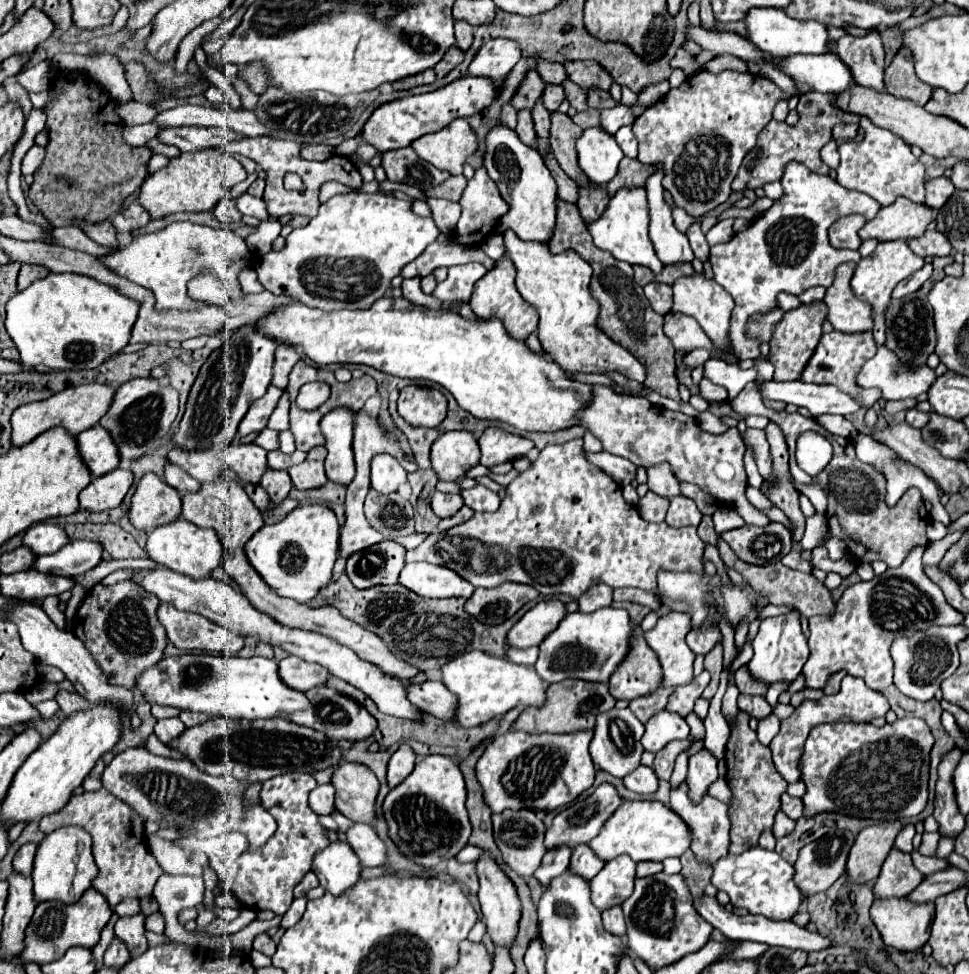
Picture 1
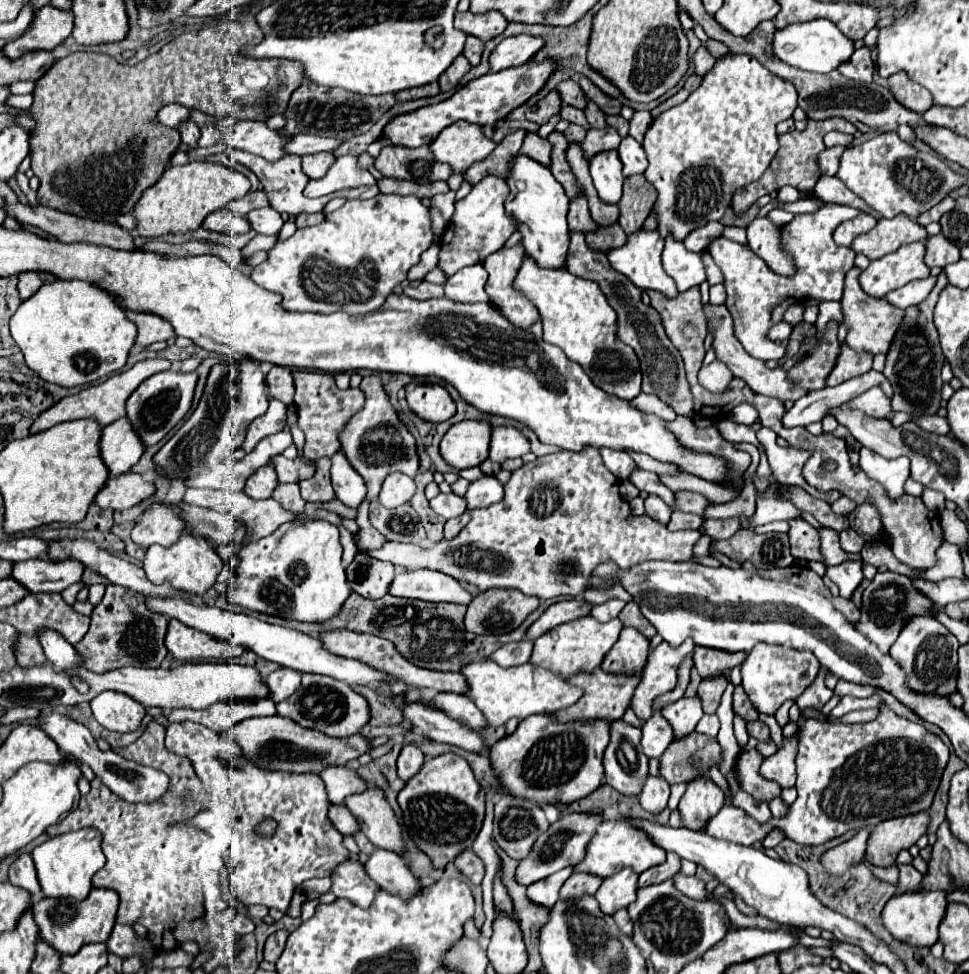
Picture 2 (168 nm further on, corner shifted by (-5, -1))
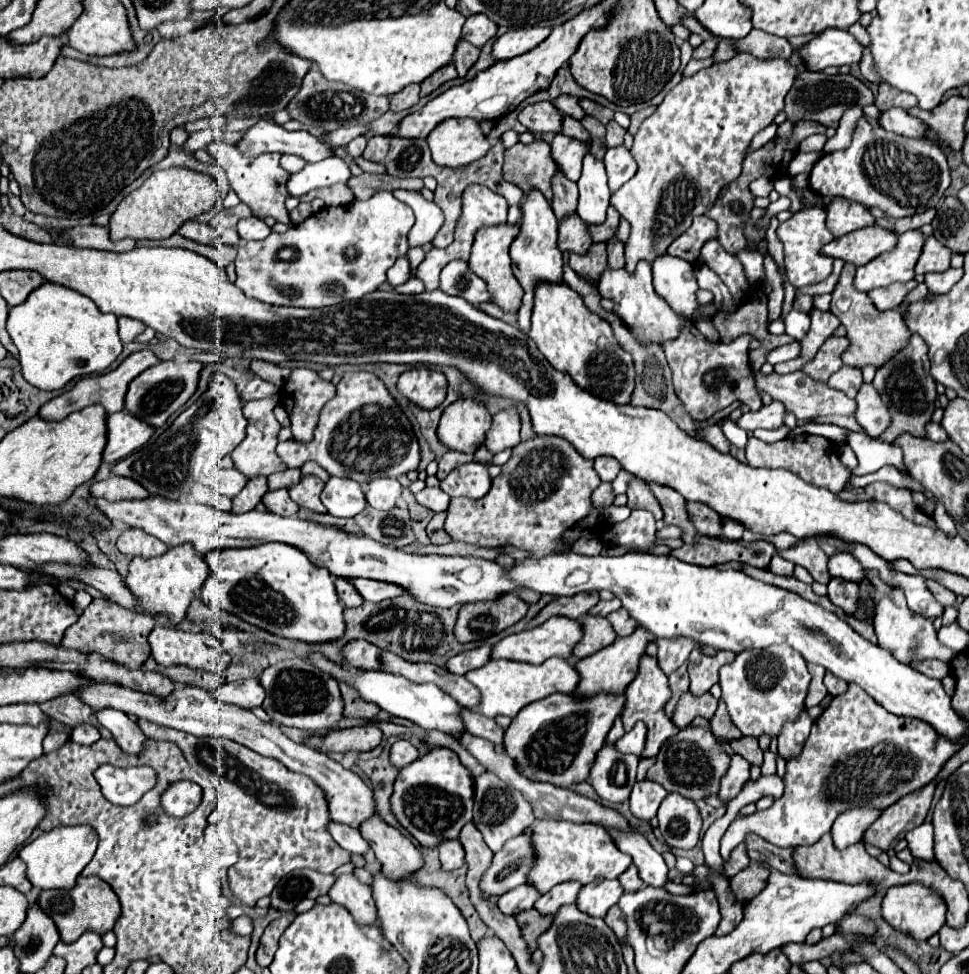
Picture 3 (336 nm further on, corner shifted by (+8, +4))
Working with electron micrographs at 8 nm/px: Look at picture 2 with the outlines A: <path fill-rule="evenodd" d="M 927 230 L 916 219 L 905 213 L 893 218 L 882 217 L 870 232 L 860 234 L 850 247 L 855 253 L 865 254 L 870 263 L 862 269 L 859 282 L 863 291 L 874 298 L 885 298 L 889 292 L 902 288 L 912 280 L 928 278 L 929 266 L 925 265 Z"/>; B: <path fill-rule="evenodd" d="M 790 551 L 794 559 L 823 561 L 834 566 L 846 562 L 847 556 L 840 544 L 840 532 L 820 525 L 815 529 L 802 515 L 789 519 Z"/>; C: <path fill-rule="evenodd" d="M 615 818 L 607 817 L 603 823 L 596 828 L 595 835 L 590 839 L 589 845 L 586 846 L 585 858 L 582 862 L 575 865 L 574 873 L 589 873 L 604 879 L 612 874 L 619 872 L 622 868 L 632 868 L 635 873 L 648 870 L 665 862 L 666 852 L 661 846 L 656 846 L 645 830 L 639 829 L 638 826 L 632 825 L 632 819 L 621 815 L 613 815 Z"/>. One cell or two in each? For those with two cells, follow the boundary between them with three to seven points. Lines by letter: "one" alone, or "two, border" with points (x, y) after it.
A: two, border (924, 242), (915, 241), (901, 244), (896, 249), (870, 260)
B: two, border (818, 529), (819, 553), (823, 561)
C: one

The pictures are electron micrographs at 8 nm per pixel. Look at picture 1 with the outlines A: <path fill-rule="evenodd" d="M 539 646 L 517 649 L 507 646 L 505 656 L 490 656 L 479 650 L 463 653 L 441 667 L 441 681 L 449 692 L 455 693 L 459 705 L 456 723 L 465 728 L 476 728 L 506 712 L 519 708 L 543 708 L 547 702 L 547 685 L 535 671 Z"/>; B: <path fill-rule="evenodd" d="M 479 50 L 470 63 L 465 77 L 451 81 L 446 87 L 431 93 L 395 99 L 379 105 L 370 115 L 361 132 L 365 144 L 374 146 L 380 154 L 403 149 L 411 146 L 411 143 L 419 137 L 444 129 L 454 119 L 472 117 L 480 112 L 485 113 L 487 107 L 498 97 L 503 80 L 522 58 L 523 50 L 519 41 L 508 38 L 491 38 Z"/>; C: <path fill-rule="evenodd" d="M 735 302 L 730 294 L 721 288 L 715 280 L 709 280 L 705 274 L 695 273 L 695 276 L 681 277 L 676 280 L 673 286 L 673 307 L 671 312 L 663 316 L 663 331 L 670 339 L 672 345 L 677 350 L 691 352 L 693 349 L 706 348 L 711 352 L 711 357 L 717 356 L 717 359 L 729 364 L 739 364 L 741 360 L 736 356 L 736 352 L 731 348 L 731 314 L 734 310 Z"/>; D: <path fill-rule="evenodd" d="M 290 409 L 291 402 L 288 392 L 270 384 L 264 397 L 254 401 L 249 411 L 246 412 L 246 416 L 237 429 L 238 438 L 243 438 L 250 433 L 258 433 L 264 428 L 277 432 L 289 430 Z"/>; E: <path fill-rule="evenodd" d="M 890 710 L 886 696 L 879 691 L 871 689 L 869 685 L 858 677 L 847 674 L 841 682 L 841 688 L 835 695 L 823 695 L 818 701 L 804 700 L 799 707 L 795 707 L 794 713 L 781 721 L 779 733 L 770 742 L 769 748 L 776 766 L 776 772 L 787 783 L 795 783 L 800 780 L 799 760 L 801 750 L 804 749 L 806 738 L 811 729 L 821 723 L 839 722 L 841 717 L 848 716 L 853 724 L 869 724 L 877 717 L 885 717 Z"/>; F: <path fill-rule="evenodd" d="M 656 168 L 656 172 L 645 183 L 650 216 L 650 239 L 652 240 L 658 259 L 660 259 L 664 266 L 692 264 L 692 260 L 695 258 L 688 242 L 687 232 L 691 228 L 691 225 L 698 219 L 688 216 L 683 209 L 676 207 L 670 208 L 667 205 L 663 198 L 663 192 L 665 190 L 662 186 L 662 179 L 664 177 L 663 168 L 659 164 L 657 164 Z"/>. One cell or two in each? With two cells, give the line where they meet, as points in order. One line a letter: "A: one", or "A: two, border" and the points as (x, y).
A: two, border (505, 655), (513, 662), (534, 668)
B: two, border (468, 74), (487, 76), (495, 82), (502, 82)
C: two, border (671, 312), (676, 311), (686, 314), (694, 319), (711, 342), (712, 348), (717, 355)
D: two, border (283, 390), (267, 420), (267, 427)
E: one
F: two, border (672, 208), (673, 224), (686, 234)

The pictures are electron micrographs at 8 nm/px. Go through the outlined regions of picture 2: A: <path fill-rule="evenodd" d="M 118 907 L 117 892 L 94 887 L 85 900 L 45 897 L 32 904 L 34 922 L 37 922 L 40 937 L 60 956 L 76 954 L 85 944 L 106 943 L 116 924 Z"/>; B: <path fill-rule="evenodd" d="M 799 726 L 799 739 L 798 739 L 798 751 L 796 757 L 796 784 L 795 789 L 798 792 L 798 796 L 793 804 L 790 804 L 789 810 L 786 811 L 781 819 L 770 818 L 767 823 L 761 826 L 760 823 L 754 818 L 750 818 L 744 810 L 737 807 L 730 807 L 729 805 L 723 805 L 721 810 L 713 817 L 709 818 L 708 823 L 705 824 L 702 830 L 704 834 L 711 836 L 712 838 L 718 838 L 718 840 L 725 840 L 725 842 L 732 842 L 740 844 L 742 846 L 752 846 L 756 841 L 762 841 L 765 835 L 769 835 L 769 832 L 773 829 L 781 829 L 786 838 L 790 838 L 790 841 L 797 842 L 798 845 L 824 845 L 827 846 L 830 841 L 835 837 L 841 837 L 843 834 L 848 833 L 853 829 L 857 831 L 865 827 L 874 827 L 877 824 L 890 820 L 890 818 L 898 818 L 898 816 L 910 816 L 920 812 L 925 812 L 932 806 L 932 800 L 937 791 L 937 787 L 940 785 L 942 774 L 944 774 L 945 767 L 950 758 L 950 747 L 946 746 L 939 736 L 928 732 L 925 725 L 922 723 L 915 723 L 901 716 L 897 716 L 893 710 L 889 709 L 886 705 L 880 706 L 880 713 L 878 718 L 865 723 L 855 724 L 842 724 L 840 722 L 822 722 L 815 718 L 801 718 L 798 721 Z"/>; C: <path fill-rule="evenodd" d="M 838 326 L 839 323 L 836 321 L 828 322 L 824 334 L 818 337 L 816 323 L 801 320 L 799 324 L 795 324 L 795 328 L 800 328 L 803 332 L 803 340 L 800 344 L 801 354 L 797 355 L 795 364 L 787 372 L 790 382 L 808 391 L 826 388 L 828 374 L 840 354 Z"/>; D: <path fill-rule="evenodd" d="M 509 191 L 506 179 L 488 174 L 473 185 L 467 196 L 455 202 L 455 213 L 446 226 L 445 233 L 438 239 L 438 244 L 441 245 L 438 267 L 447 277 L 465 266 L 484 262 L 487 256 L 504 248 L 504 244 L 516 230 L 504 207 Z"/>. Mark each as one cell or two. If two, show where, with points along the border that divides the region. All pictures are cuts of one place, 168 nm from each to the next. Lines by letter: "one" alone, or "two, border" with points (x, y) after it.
A: one
B: one
C: one
D: one

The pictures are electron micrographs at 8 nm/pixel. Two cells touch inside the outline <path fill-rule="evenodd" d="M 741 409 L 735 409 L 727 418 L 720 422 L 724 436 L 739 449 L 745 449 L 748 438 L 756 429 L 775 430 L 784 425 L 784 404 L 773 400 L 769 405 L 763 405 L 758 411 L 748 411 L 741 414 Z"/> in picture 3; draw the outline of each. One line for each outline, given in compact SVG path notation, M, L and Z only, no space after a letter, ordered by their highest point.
M773 400L769 405L763 405L758 411L748 411L735 420L735 425L744 432L750 433L756 429L775 430L784 425L784 404Z
M735 409L727 418L720 422L720 426L724 436L731 444L739 447L739 449L745 449L750 433L744 432L741 427L735 425L735 420L741 416L740 412L741 409Z

